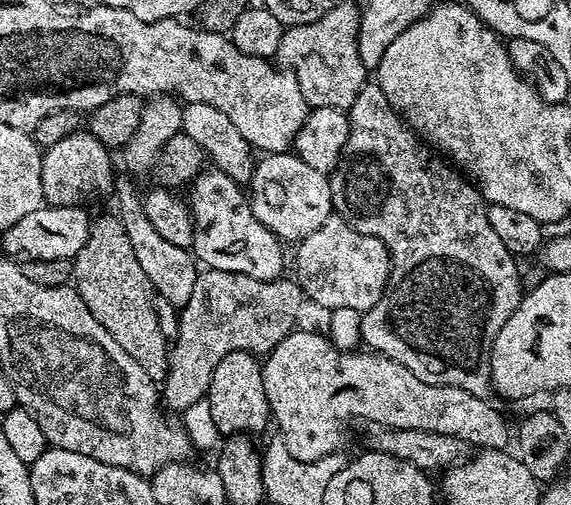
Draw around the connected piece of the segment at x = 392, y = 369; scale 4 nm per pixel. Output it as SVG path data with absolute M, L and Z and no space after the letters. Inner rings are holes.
M296 328L292 330L289 336L285 336L285 340L281 340L281 344L277 344L270 354L266 355L265 361L262 363L263 383L265 384L265 396L271 405L271 412L274 421L279 421L279 426L283 429L281 434L282 441L287 443L287 450L291 453L292 458L301 460L302 462L316 462L330 454L338 454L344 448L347 442L347 421L350 418L364 418L367 422L376 422L374 425L379 428L388 430L424 430L425 432L437 432L439 435L448 435L455 437L468 445L475 445L475 448L487 448L492 445L491 438L505 438L509 434L509 428L502 414L495 408L489 406L484 397L473 395L465 392L464 389L456 386L434 386L433 384L425 384L425 380L421 380L417 376L413 376L413 372L409 372L409 368L405 368L401 364L397 364L392 358L385 358L378 352L366 352L367 354L359 354L360 352L348 352L339 350L331 342L330 337L326 333L314 334L311 330L302 330Z

